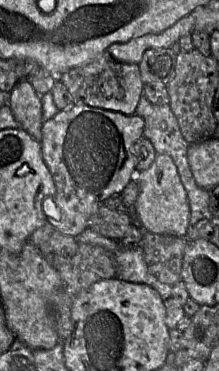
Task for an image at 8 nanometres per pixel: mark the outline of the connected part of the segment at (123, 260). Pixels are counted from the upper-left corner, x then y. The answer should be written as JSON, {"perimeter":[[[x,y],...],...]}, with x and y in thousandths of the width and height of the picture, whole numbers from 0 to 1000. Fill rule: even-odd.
{"perimeter":[[[411,615],[356,633],[347,647],[356,655],[461,663],[502,679],[525,701],[534,752],[671,765],[708,779],[744,809],[785,801],[785,771],[735,763],[680,736],[644,663],[566,671],[539,650],[470,639]]]}

